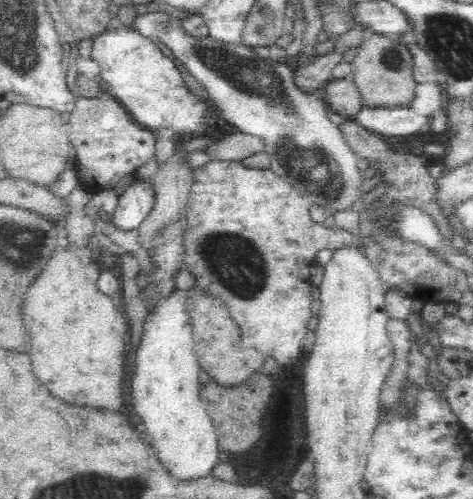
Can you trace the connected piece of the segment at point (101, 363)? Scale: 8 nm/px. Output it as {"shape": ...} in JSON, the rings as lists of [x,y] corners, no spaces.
{"shape":[[[65,239],[61,240],[48,265],[26,291],[22,315],[24,327],[32,341],[32,365],[36,377],[52,391],[52,395],[60,395],[60,399],[68,399],[68,403],[92,403],[92,407],[108,407],[112,411],[122,412],[125,407],[122,398],[124,350],[130,328],[124,311],[120,311],[120,300],[97,288],[97,281],[104,268],[99,259],[94,257],[87,265],[81,265],[75,250],[76,247],[65,242]]]}

